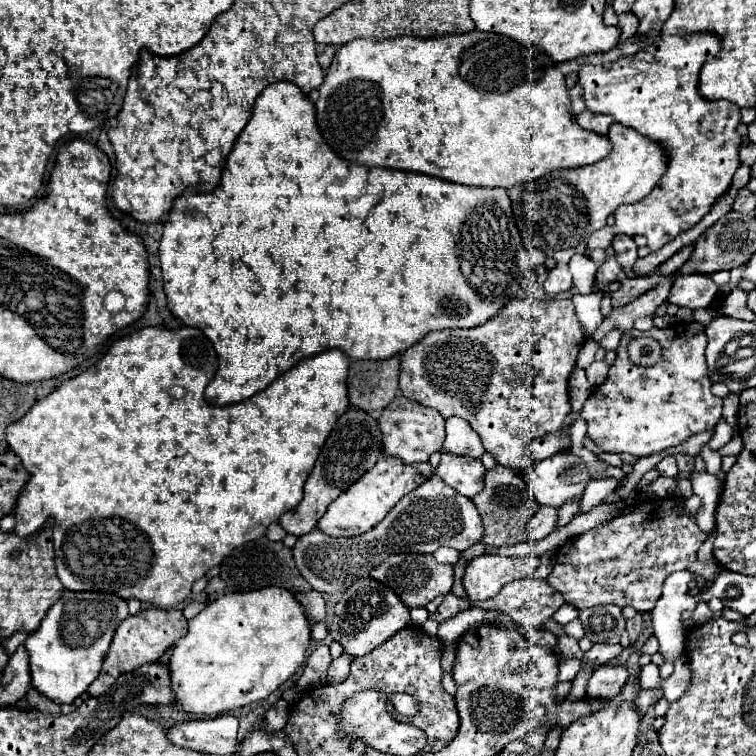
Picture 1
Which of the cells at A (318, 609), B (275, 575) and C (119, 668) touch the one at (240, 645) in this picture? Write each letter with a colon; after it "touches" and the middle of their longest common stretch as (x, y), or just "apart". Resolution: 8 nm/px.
A: touches (302, 609)
B: touches (262, 588)
C: touches (183, 635)

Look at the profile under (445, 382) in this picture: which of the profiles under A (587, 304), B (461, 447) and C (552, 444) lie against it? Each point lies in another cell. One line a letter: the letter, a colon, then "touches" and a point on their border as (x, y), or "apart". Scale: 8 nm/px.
A: touches (579, 319)
B: touches (470, 427)
C: touches (539, 437)

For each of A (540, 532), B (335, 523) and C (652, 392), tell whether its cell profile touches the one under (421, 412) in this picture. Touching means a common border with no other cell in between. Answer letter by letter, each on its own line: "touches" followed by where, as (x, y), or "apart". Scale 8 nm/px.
A: apart
B: touches (403, 461)
C: apart

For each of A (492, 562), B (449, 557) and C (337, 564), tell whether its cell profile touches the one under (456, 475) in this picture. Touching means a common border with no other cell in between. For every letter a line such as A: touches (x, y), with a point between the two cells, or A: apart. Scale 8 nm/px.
A: apart
B: apart
C: touches (452, 487)

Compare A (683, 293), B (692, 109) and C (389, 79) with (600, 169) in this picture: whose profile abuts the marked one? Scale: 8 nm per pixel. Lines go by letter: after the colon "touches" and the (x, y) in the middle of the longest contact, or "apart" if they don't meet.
A: apart
B: touches (660, 176)
C: touches (567, 168)

